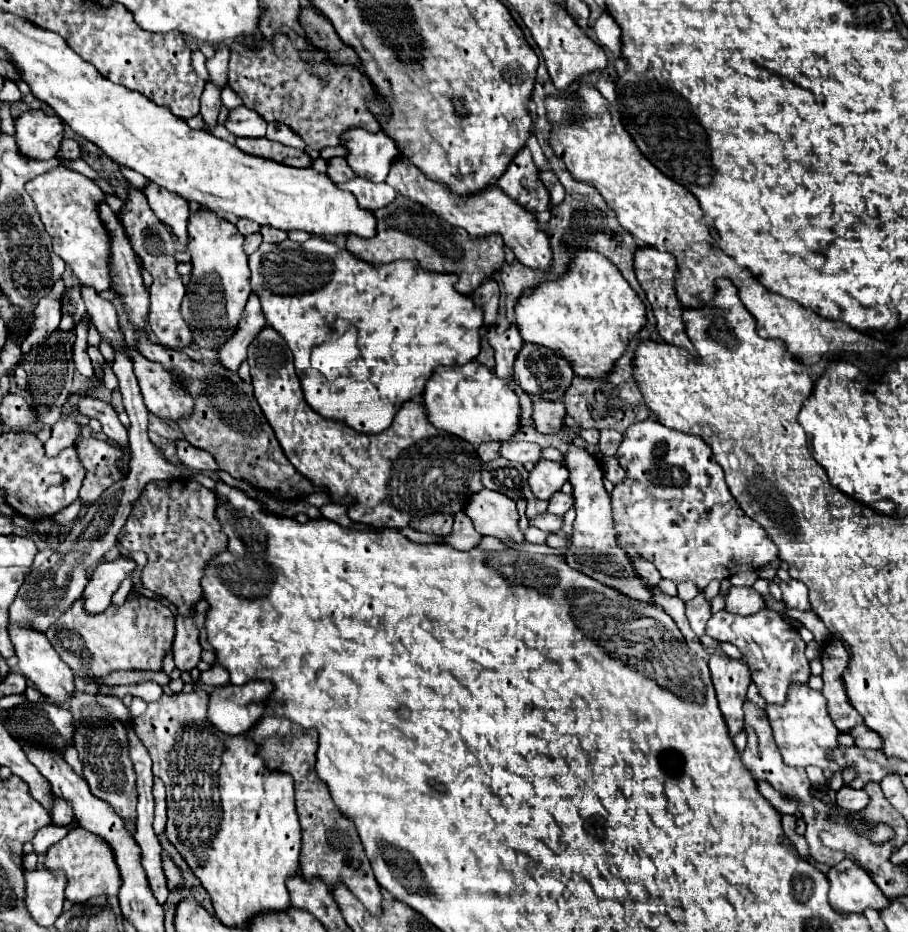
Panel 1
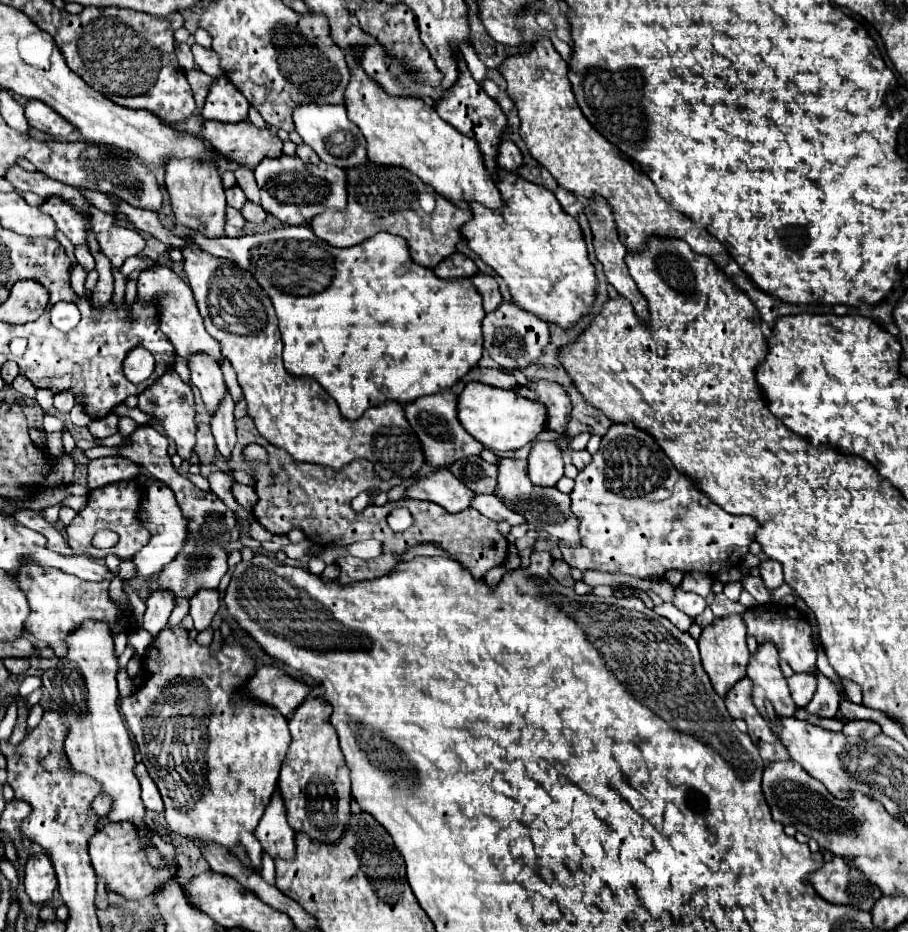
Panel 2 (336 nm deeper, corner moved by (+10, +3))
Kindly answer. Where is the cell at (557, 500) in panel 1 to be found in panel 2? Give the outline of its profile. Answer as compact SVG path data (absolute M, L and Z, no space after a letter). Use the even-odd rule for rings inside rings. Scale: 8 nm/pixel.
M612 424L608 428L592 462L576 476L570 498L570 508L580 520L580 546L572 548L560 544L560 550L562 558L578 570L600 570L650 580L662 580L668 570L704 572L714 576L722 568L740 564L758 530L758 524L750 516L732 516L710 502L688 476L674 470L674 464L652 436L632 424Z

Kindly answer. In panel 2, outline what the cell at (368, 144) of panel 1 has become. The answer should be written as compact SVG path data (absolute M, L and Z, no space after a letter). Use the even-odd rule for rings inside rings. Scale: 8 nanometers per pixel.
M304 104L294 112L294 126L302 140L320 156L322 162L334 164L340 168L356 166L366 160L366 140L360 130L348 120L344 104Z

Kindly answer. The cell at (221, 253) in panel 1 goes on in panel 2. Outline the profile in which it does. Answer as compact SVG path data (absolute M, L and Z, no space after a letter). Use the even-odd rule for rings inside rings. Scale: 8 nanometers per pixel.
M192 158L172 160L166 166L166 190L170 194L172 210L176 220L194 232L200 232L210 238L218 238L224 234L224 188L222 178L212 162L192 162Z

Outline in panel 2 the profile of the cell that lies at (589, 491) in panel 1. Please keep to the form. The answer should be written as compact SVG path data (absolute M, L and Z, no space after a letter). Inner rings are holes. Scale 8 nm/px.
M532 378L532 382L524 384L524 386L516 386L516 394L528 398L528 400L536 400L542 402L548 408L548 430L554 430L558 434L564 434L564 426L568 424L568 414L572 410L570 398L568 394L562 390L560 384L556 382L548 382L548 380L538 380Z

